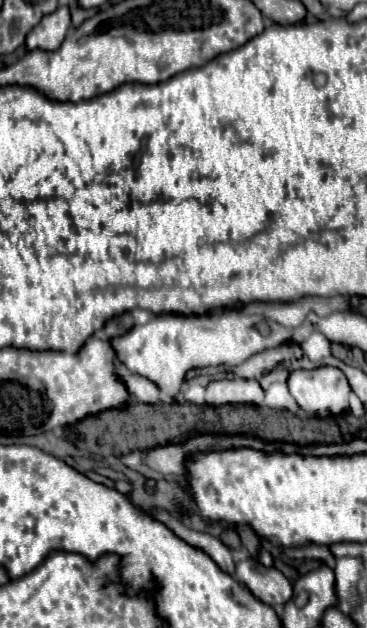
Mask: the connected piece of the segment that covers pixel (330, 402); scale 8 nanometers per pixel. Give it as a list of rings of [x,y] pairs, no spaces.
[[[320,366],[314,370],[294,370],[288,376],[288,390],[296,404],[316,416],[338,416],[350,408],[348,404],[348,380],[332,366]]]

